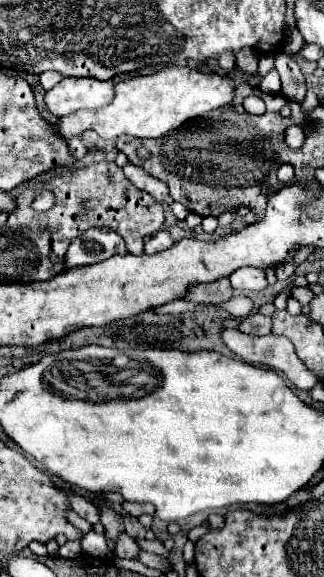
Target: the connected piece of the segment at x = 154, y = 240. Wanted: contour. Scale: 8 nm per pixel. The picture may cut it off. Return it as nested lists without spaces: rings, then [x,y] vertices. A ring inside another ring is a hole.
[[[160,230],[156,232],[148,242],[146,242],[146,250],[168,250],[174,244],[174,238],[168,230]]]

